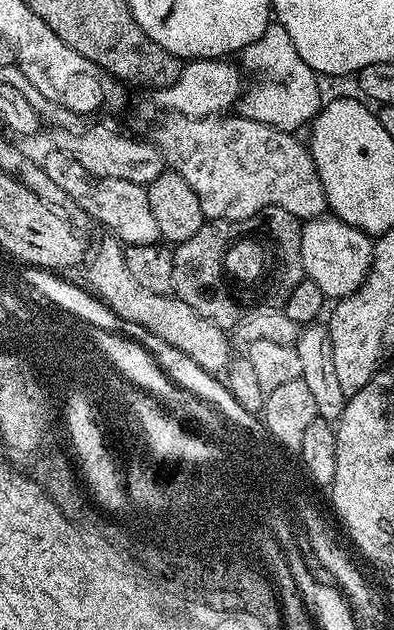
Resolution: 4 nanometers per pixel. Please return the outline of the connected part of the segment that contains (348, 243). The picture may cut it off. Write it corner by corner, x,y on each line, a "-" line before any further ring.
332,216
310,218
301,228
301,259
305,269
305,277
309,278
324,292
326,299
340,300
349,298
361,285
365,283
365,277
369,275
369,265
373,262
374,239
364,234
359,228
347,224
343,220

